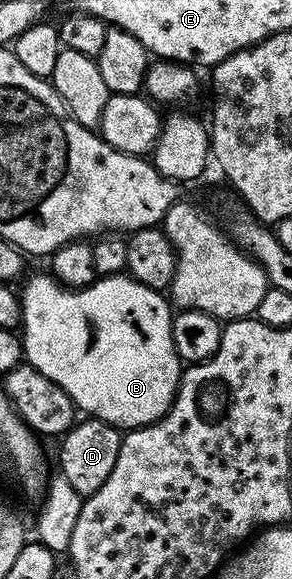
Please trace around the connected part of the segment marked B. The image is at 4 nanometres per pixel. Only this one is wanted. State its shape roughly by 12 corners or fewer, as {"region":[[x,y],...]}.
{"region":[[125,274],[19,294],[24,361],[125,432],[183,369],[162,291]]}

